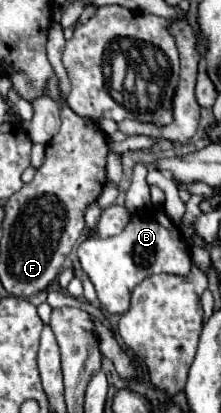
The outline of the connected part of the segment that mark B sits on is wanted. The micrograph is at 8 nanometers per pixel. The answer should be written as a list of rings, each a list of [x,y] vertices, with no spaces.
[[[151,207],[153,211],[145,211],[143,215],[135,215],[123,233],[107,239],[85,239],[77,257],[81,261],[83,271],[95,285],[101,307],[107,313],[123,315],[129,309],[133,289],[149,275],[155,273],[175,273],[185,275],[191,269],[191,251],[183,239],[179,227],[163,213],[161,207]]]

